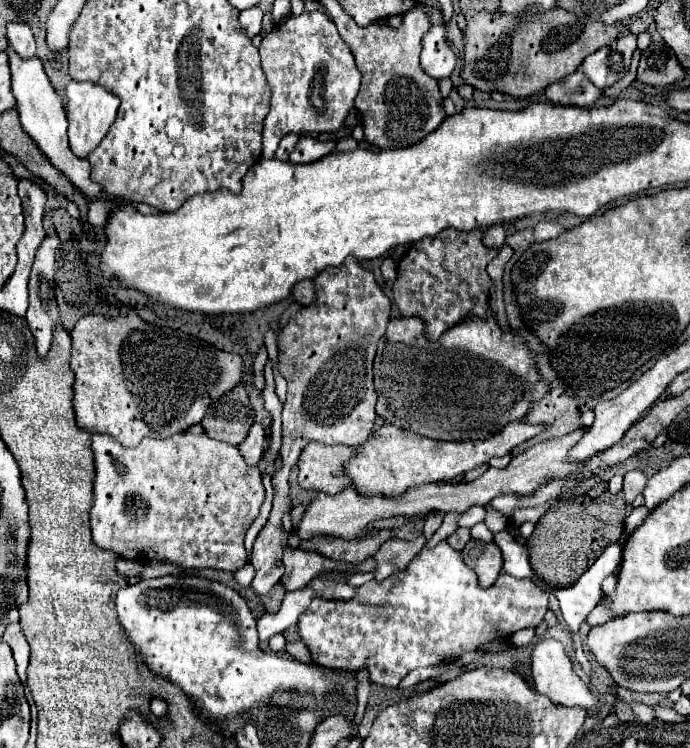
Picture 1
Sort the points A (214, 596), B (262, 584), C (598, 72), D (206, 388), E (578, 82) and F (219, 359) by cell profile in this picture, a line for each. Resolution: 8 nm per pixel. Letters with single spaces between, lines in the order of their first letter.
A
B
C
D F
E

